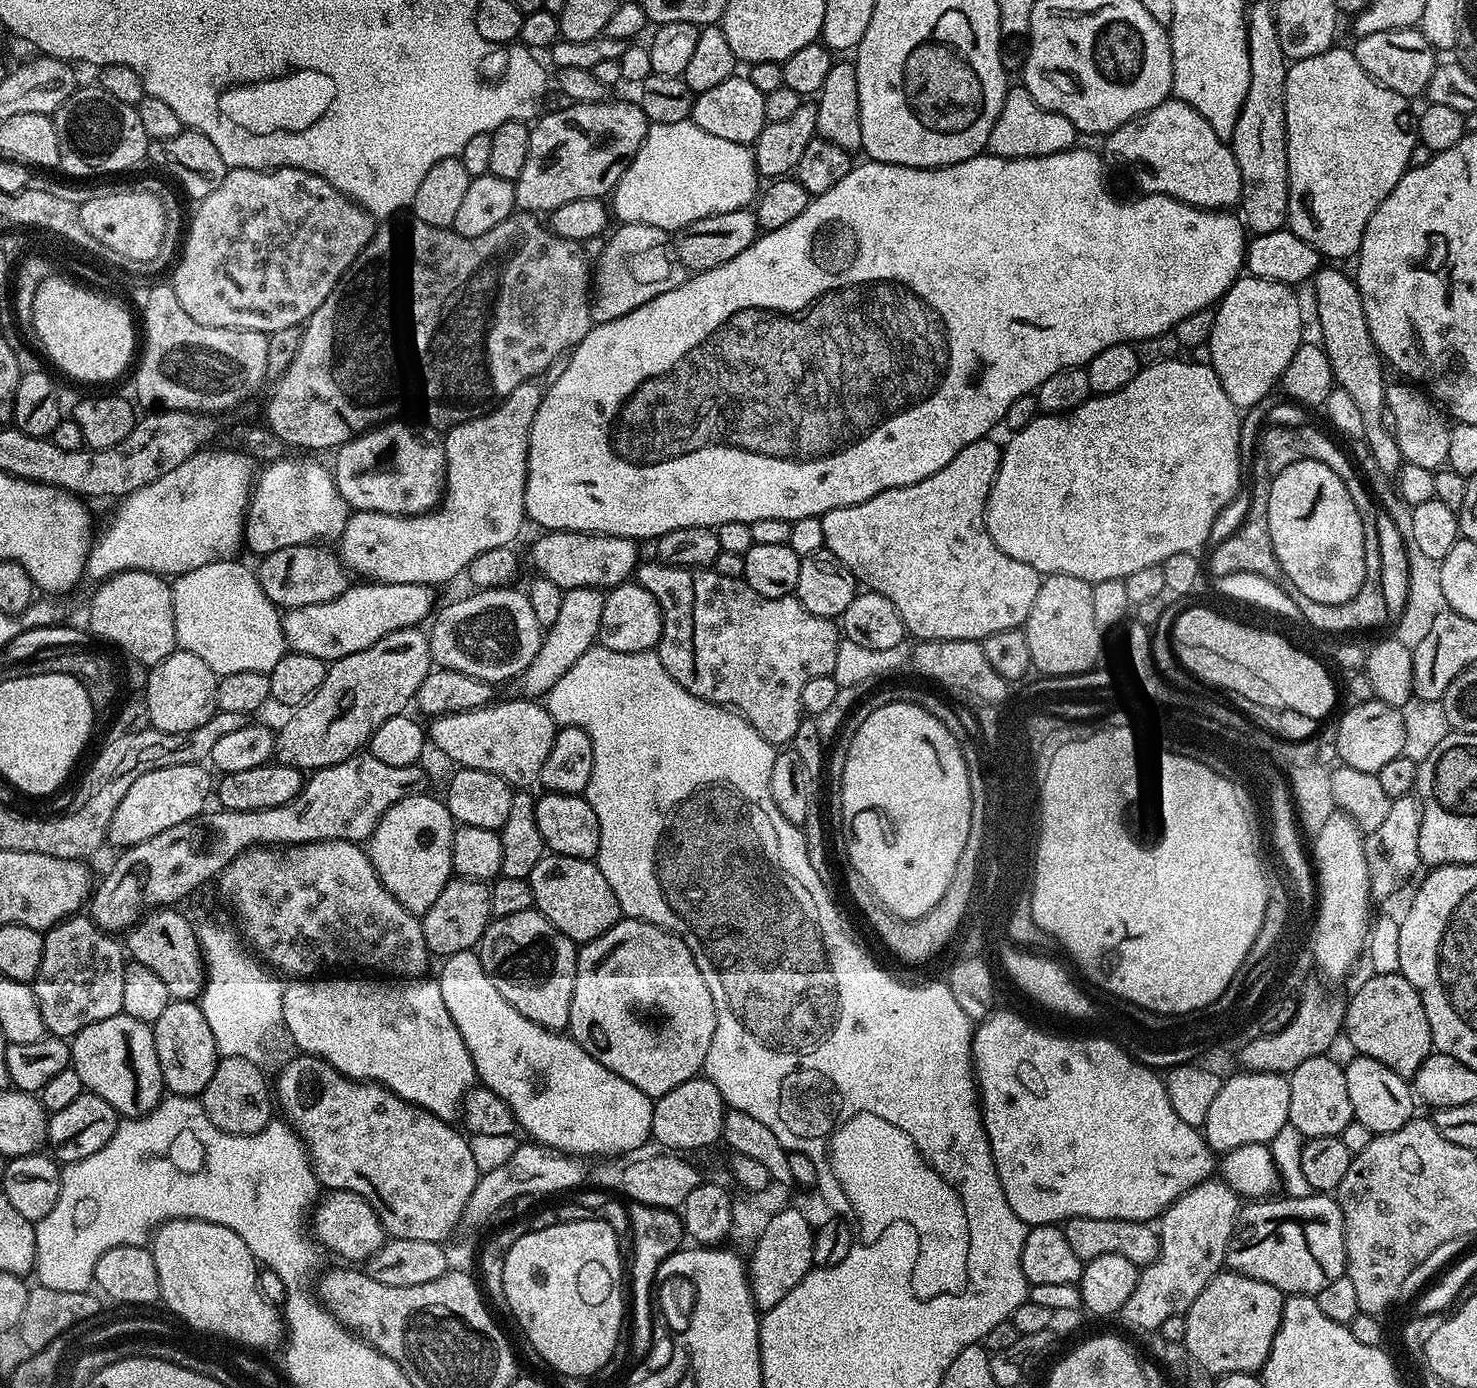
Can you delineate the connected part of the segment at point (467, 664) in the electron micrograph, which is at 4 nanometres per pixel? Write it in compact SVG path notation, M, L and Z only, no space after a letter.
M516 586L503 588L485 588L471 593L465 600L456 600L441 607L431 621L432 628L428 632L428 645L432 651L433 661L441 668L458 670L462 674L470 674L479 680L497 682L519 677L520 673L534 662L534 654L538 654L542 639L542 629L534 614L534 606L530 606L527 595Z

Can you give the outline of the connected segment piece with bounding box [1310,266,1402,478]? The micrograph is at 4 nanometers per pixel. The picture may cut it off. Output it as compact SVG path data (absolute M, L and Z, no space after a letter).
M1321 267L1320 271L1310 281L1310 288L1316 291L1316 320L1320 323L1321 336L1319 339L1322 341L1325 354L1330 358L1330 370L1332 371L1335 387L1346 390L1346 394L1350 394L1351 400L1354 401L1354 407L1358 409L1358 415L1362 418L1362 426L1364 427L1362 440L1363 443L1368 443L1368 452L1372 455L1377 470L1382 475L1392 478L1400 471L1402 459L1395 436L1389 429L1382 426L1382 414L1386 411L1385 400L1387 398L1386 381L1384 382L1386 364L1379 350L1376 349L1376 343L1368 329L1366 314L1362 310L1362 298L1356 288L1355 279L1349 273L1347 276L1346 273L1339 272L1336 268L1339 267Z

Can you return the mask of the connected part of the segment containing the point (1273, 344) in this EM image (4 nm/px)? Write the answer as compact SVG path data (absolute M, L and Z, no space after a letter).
M1241 275L1230 286L1230 290L1215 305L1214 326L1206 345L1207 359L1222 382L1222 390L1236 404L1237 409L1252 408L1259 400L1268 396L1272 387L1281 383L1290 358L1300 349L1304 332L1304 316L1300 313L1300 300L1293 289L1273 280L1263 280L1257 276Z

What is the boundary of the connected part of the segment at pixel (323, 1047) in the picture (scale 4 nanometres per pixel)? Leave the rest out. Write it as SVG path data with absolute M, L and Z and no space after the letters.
M332 976L329 980L316 980L317 978L296 978L284 984L282 994L282 1025L283 1031L292 1035L292 1040L297 1044L299 1051L306 1056L319 1056L334 1070L338 1070L343 1076L349 1076L351 1080L375 1082L398 1094L400 1098L425 1108L430 1114L434 1114L439 1120L455 1121L461 1115L466 1094L477 1083L476 1067L470 1058L470 1050L466 1050L466 1042L462 1042L462 1034L458 1034L458 1026L454 1026L454 1018L450 1018L450 1010L446 1010L446 1002L442 1002L442 990L439 979L429 978L413 980L404 978L392 978L396 980L359 980L356 976Z

